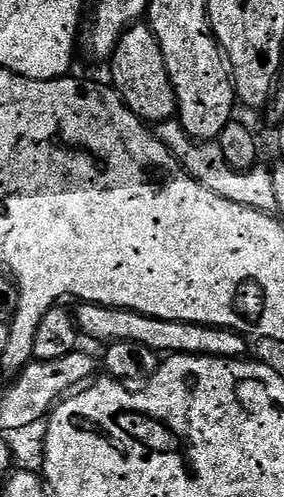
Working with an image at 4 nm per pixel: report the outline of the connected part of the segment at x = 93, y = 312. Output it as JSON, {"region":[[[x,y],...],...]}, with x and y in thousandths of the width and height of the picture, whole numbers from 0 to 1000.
{"region":[[[275,610],[264,642],[282,674],[345,684],[356,696],[387,692],[486,692],[556,712],[613,716],[775,716],[782,724],[827,724],[866,714],[866,678],[806,660],[754,660],[746,652],[676,652],[641,644],[577,644],[521,636],[514,628],[465,628],[444,620],[394,620],[359,612]]]}

